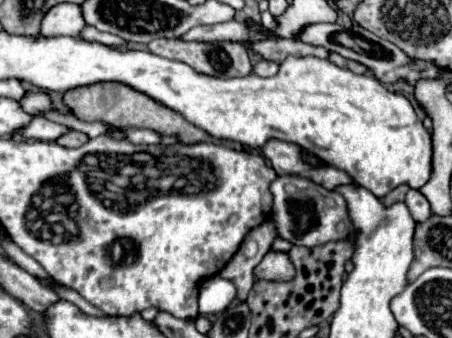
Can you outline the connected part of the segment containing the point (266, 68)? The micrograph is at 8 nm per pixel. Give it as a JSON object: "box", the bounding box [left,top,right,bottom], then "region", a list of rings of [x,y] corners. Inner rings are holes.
{"box":[254,60,278,76],"region":[[[260,60],[256,66],[254,66],[254,74],[258,74],[258,76],[272,76],[272,74],[276,74],[278,72],[278,64],[276,62],[264,62],[264,60]]]}

